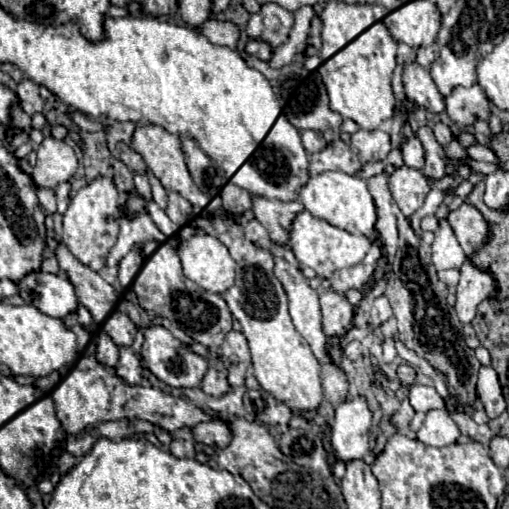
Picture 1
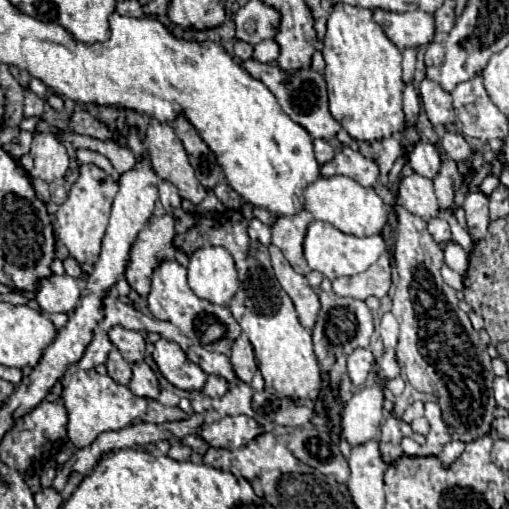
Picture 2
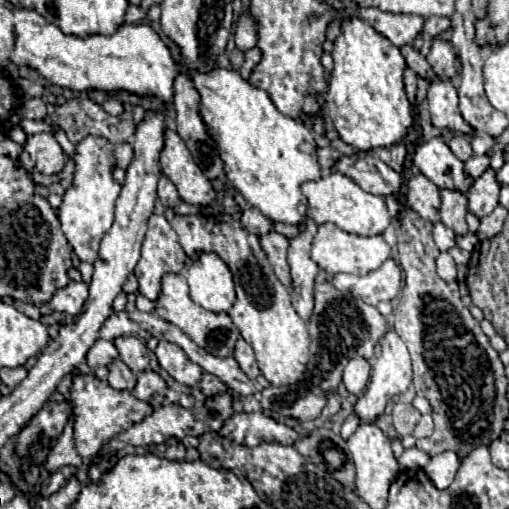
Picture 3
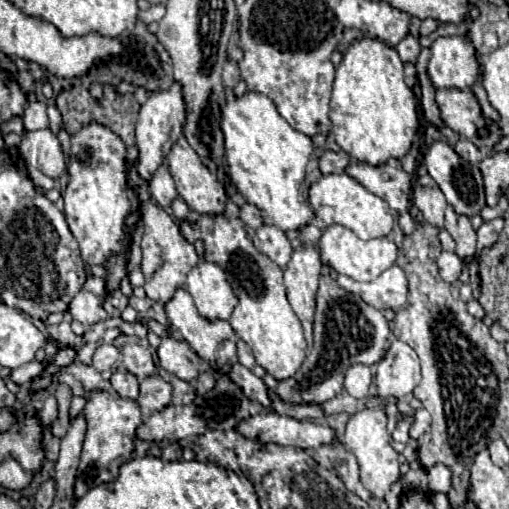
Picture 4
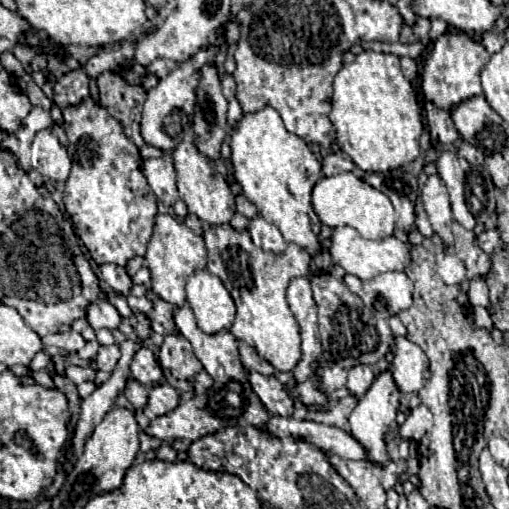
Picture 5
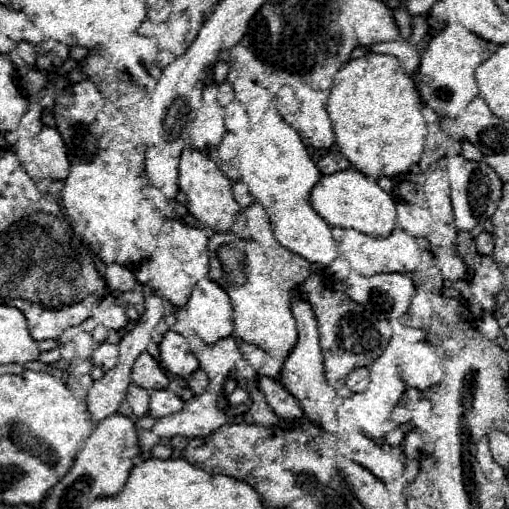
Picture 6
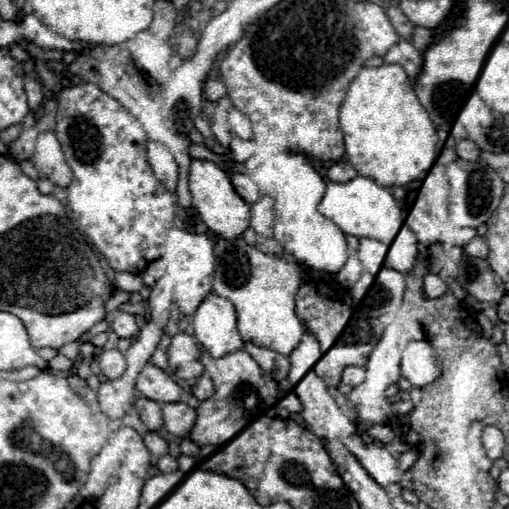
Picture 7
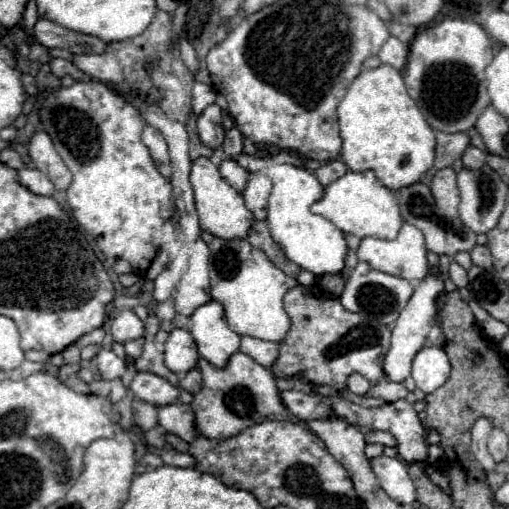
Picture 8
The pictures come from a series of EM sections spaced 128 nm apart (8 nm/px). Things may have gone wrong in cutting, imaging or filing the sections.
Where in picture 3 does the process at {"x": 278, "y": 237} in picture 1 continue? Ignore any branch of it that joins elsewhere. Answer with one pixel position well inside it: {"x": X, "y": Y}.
{"x": 304, "y": 271}

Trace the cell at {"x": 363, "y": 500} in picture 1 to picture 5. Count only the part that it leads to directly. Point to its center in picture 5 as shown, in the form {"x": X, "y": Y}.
{"x": 375, "y": 415}

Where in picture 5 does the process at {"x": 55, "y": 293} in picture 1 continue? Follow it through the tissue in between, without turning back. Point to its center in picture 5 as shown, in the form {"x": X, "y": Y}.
{"x": 101, "y": 315}

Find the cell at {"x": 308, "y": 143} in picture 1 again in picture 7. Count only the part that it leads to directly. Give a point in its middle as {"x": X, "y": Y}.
{"x": 342, "y": 173}

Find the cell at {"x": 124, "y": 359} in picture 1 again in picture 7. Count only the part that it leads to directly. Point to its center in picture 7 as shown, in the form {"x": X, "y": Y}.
{"x": 179, "y": 419}

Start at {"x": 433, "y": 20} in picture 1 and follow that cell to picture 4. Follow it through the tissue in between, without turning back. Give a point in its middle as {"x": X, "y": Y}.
{"x": 288, "y": 29}

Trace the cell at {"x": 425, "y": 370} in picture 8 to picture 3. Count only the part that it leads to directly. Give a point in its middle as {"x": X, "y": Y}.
{"x": 393, "y": 373}

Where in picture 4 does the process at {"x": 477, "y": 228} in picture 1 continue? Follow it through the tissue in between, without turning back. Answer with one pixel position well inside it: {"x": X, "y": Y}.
{"x": 499, "y": 170}

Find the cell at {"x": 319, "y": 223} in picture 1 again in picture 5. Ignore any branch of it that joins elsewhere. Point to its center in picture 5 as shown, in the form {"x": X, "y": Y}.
{"x": 359, "y": 257}

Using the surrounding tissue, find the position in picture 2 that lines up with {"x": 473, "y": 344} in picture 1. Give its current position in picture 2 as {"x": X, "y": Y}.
{"x": 476, "y": 347}

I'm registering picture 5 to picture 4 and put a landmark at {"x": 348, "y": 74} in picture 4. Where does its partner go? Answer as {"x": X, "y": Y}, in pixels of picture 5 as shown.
{"x": 348, "y": 74}

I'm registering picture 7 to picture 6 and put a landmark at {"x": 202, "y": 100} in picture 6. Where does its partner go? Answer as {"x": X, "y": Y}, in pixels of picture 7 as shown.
{"x": 206, "y": 103}

